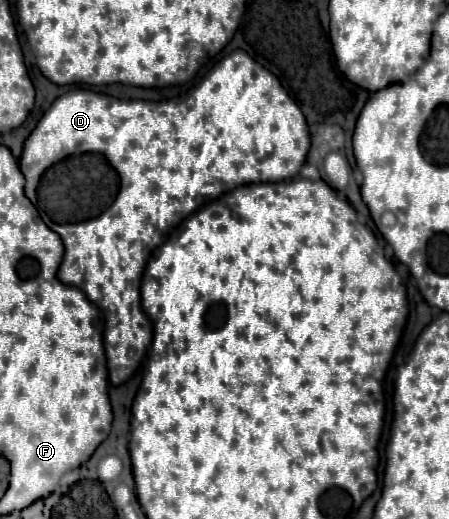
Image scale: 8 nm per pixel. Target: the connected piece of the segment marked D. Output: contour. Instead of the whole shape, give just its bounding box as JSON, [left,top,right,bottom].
[21,50,311,384]

